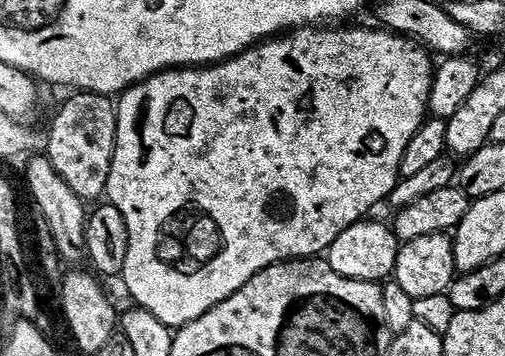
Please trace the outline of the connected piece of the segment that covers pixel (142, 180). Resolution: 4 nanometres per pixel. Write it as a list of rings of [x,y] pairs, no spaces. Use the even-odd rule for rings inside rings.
[[[308,26],[305,28],[293,28],[280,35],[261,40],[258,44],[245,48],[242,52],[237,53],[236,56],[230,56],[228,60],[220,63],[208,64],[206,66],[165,68],[161,72],[154,72],[152,76],[147,76],[144,80],[131,84],[128,88],[124,88],[122,92],[118,93],[117,103],[115,104],[115,149],[112,151],[111,169],[108,172],[105,196],[109,203],[117,206],[117,210],[121,210],[121,218],[125,218],[125,226],[129,230],[129,250],[125,250],[125,266],[121,273],[121,281],[123,280],[124,286],[127,287],[128,294],[135,299],[132,301],[138,307],[144,308],[149,314],[155,315],[161,323],[168,326],[187,324],[193,318],[205,314],[205,310],[209,310],[217,302],[229,298],[229,294],[233,294],[242,284],[249,282],[251,275],[255,272],[260,272],[265,266],[277,264],[284,260],[311,258],[316,254],[326,253],[327,248],[333,242],[333,238],[337,238],[337,234],[341,234],[341,230],[345,230],[345,226],[364,219],[370,213],[367,211],[374,204],[380,203],[382,205],[386,201],[387,195],[395,188],[401,154],[405,150],[405,146],[409,146],[409,138],[413,138],[413,134],[422,126],[429,112],[428,100],[430,98],[430,86],[433,75],[433,62],[431,64],[429,58],[431,56],[428,49],[420,46],[414,39],[404,38],[402,35],[396,34],[391,30],[378,30],[379,32],[374,32],[371,28],[343,28],[340,32],[334,32],[331,28],[334,27]]]

